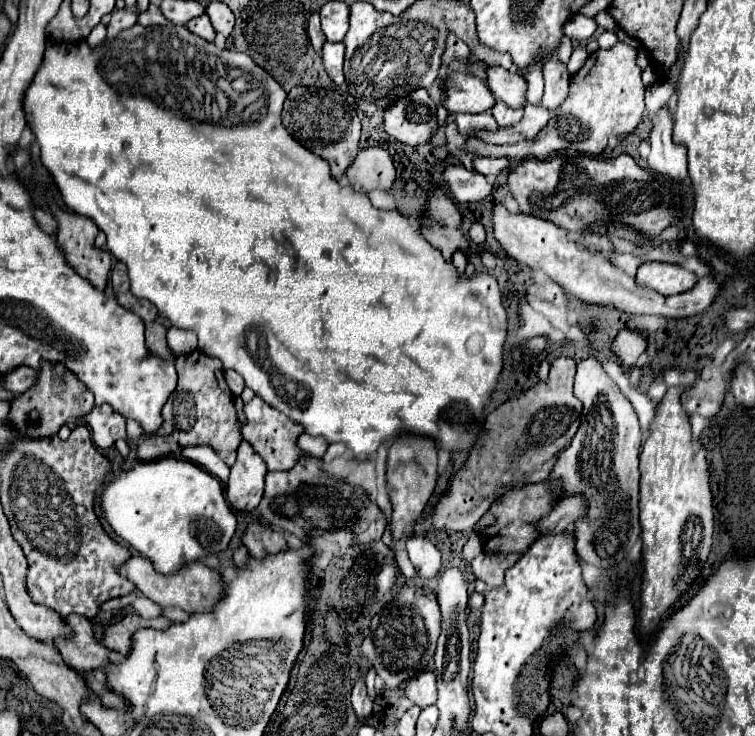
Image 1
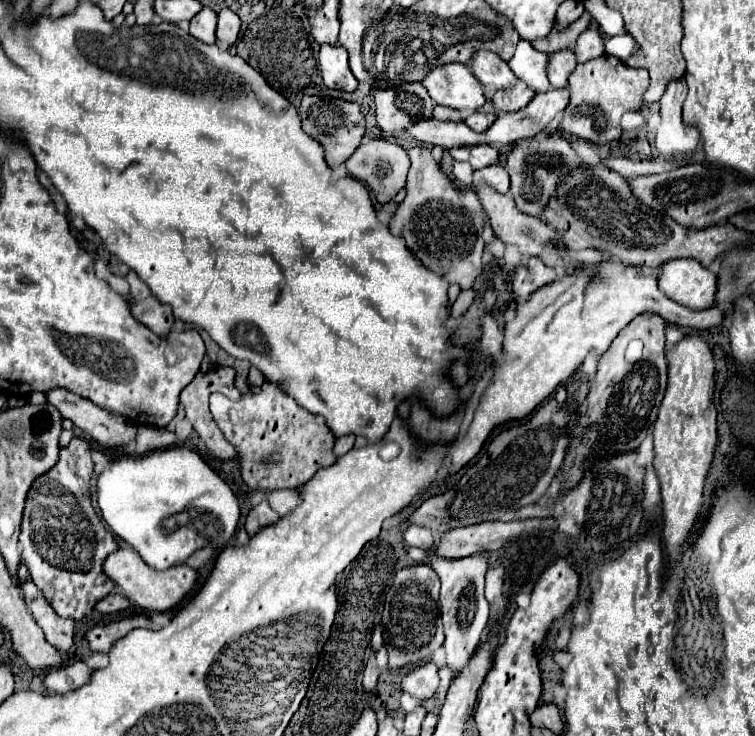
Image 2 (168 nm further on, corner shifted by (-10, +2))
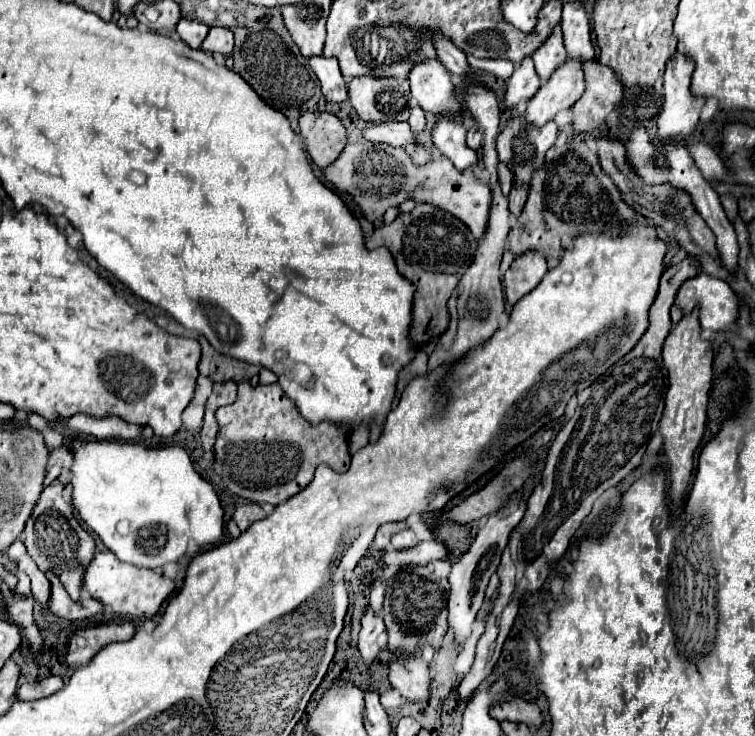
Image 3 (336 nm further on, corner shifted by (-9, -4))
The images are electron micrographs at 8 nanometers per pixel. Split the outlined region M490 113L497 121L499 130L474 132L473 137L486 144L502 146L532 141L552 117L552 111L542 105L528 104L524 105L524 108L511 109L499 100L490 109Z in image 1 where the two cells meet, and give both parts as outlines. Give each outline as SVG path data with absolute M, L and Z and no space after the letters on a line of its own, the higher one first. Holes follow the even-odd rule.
M496 101L494 107L490 109L491 115L493 115L494 120L500 128L509 127L510 125L515 125L518 121L521 121L524 108L511 109L506 105L506 103L501 101Z
M524 105L521 121L509 127L499 128L497 132L474 132L473 137L486 144L512 145L523 141L532 141L547 125L552 111L542 105Z

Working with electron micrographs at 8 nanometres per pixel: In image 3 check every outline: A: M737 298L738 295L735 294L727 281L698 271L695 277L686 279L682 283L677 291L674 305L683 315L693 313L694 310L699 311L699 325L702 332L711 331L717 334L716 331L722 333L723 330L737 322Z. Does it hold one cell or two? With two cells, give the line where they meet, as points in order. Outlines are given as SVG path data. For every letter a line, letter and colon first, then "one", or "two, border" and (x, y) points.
A: one

